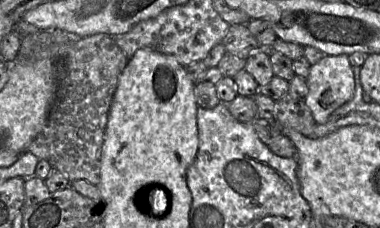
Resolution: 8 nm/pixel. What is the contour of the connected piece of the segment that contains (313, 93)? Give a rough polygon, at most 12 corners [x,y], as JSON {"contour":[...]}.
{"contour":[[348,55],[311,65],[304,102],[316,124],[353,98]]}

